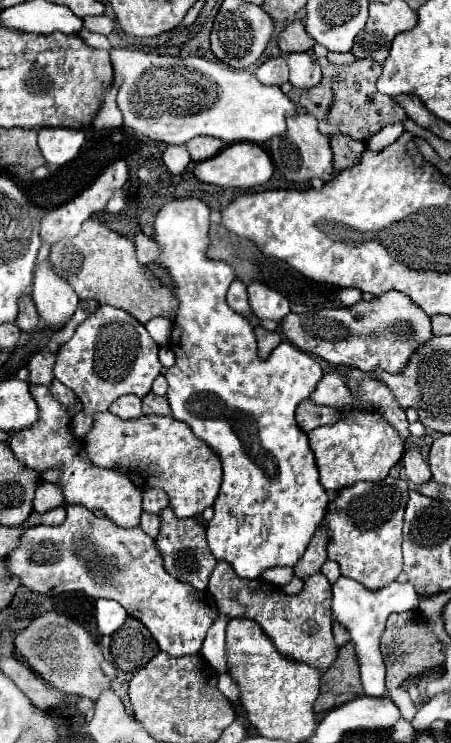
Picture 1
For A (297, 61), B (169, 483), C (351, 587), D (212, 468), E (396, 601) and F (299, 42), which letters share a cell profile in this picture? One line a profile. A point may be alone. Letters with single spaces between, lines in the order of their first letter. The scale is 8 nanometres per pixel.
A
B D
C E
F

